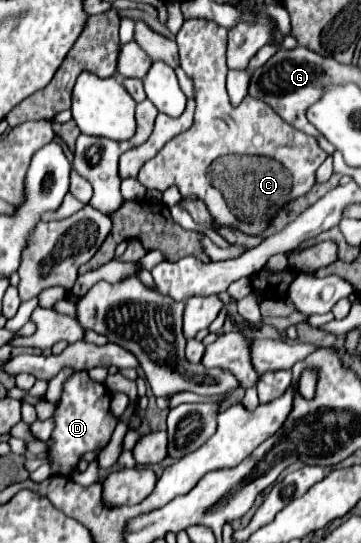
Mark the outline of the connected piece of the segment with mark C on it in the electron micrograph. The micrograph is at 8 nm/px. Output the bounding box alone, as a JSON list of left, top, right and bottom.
[138,19,328,235]

